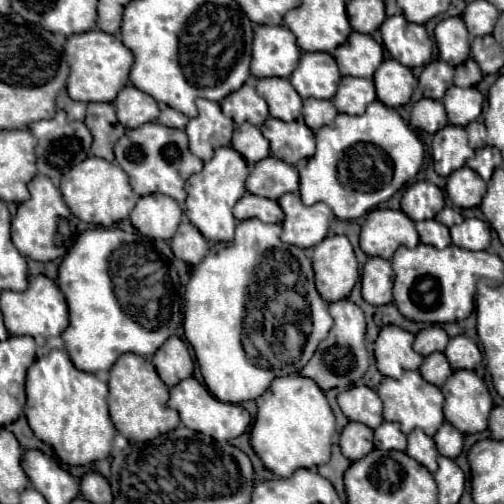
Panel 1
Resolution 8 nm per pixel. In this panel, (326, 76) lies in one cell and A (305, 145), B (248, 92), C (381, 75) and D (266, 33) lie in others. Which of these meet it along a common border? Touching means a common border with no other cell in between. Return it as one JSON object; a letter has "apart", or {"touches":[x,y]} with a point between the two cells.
{"A":"apart","B":"apart","C":"apart","D":{"touches":[296,66]}}

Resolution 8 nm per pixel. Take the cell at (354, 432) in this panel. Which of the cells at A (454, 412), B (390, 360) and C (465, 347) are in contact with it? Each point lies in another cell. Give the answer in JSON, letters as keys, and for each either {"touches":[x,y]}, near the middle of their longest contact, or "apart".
{"A":"apart","B":"apart","C":"apart"}

